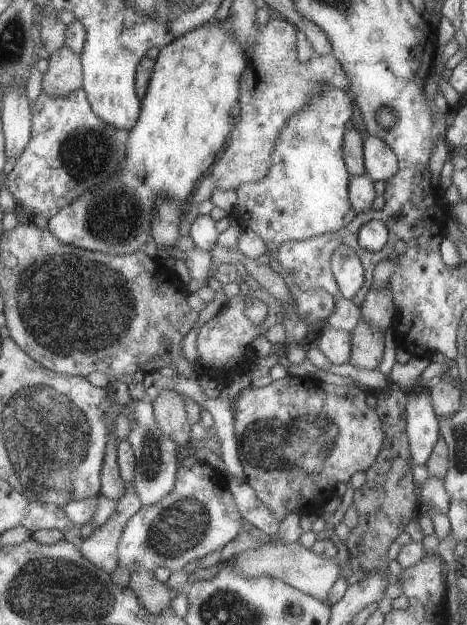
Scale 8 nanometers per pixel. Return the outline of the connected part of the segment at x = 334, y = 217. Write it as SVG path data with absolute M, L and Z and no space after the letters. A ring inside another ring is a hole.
M328 85L319 97L314 97L297 113L294 113L282 125L280 134L274 145L269 171L263 179L256 182L242 183L238 188L238 202L240 202L240 220L248 229L254 230L264 242L270 255L272 268L282 275L297 304L297 312L306 321L310 330L319 331L326 324L327 318L335 305L335 299L322 289L304 290L290 276L279 261L280 245L286 241L303 241L314 238L318 234L334 232L348 226L357 215L349 199L349 172L343 159L343 136L351 124L354 106L353 98L345 89Z

